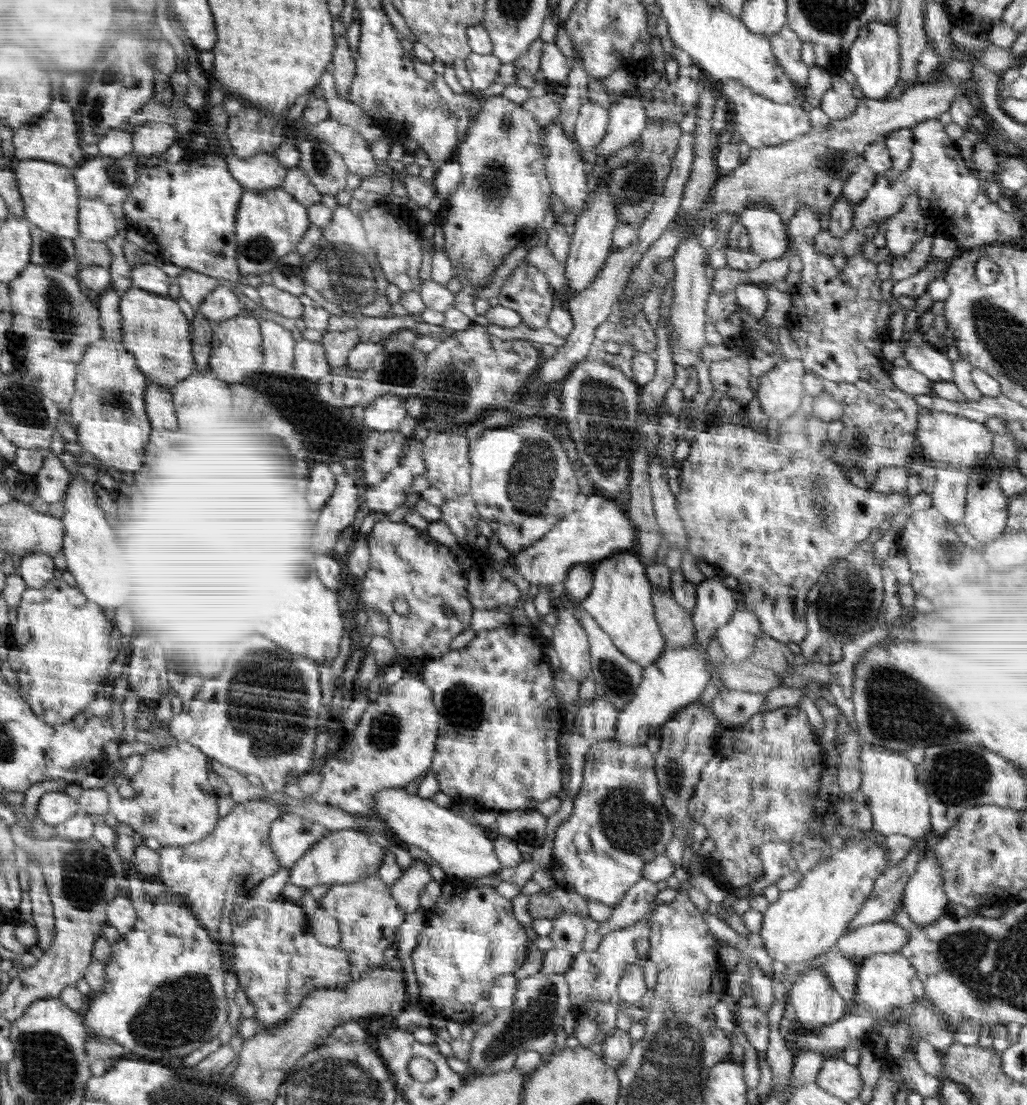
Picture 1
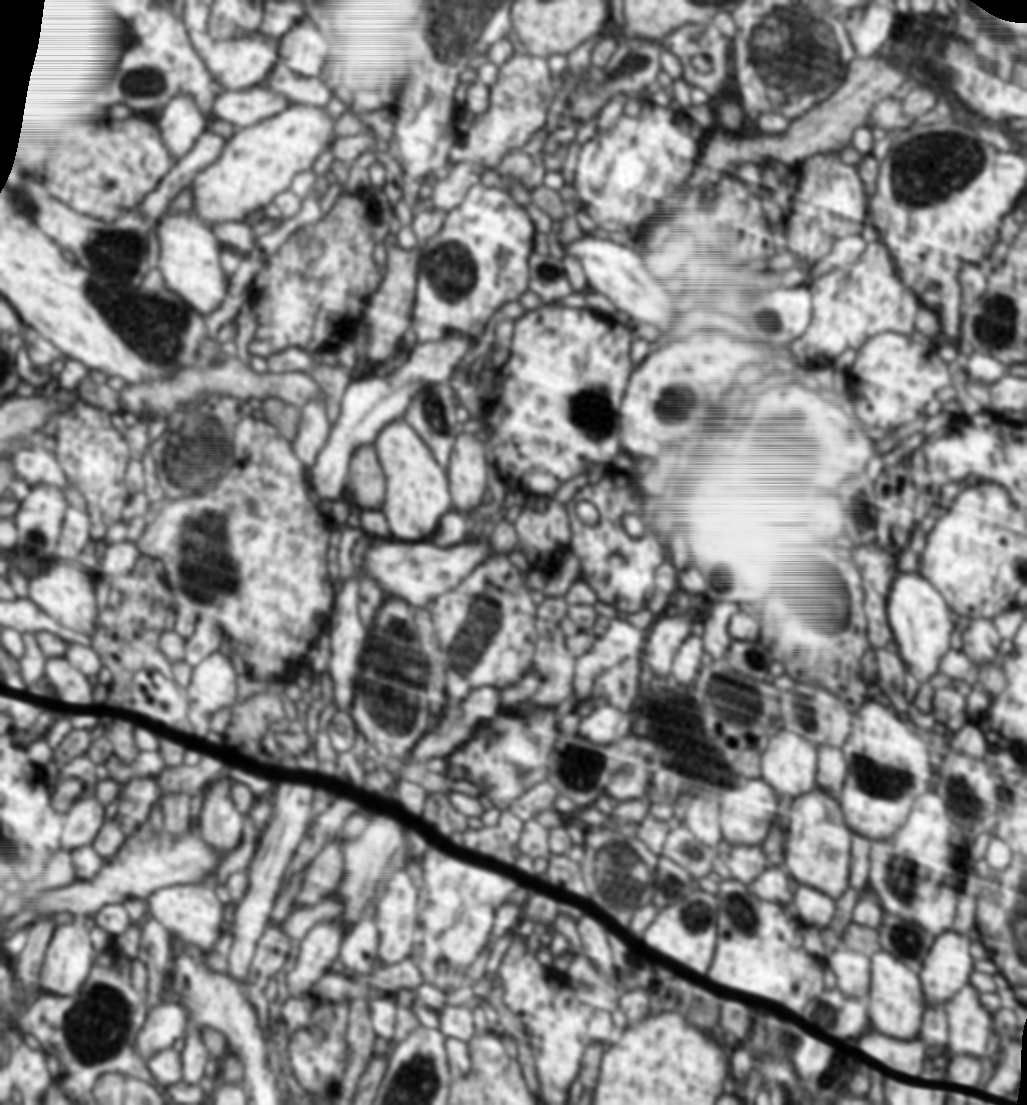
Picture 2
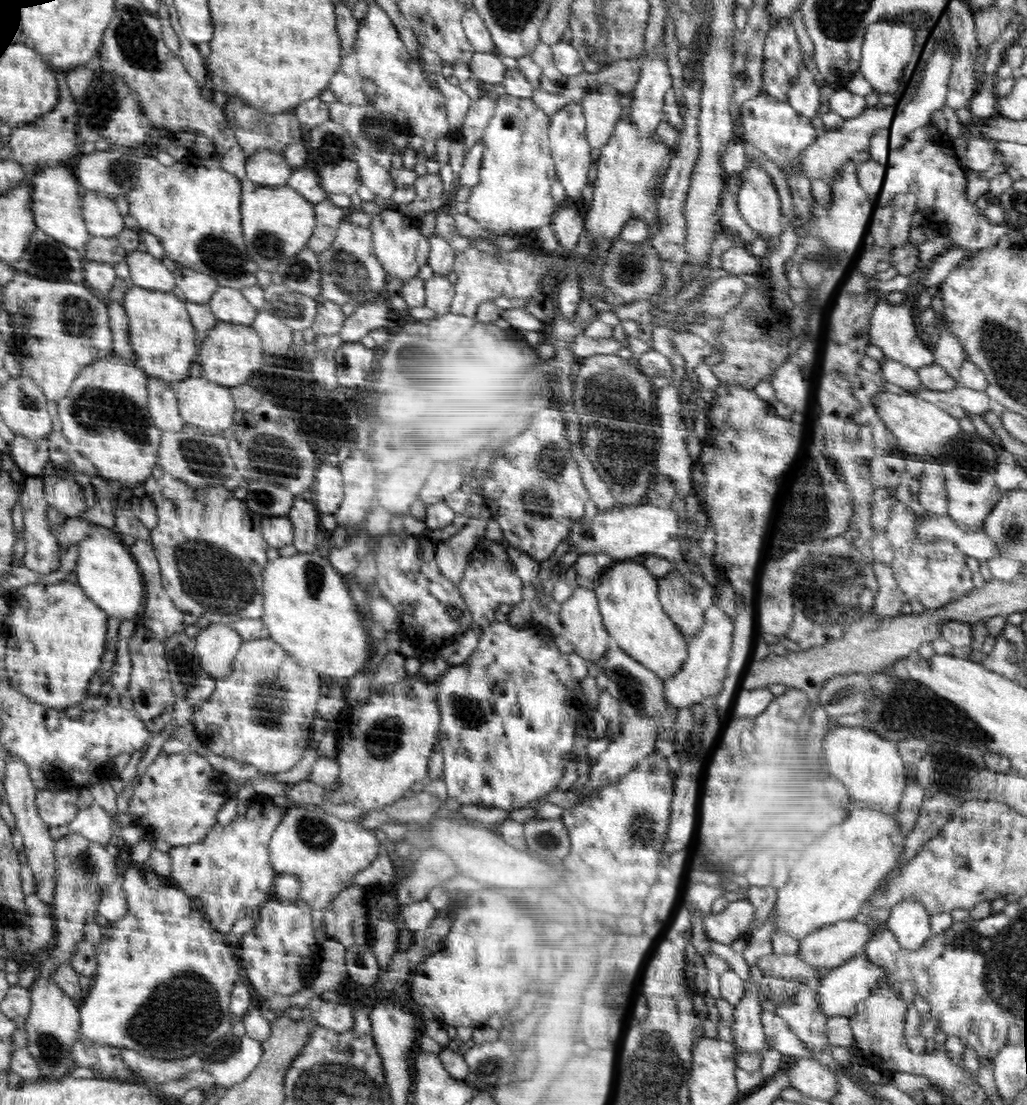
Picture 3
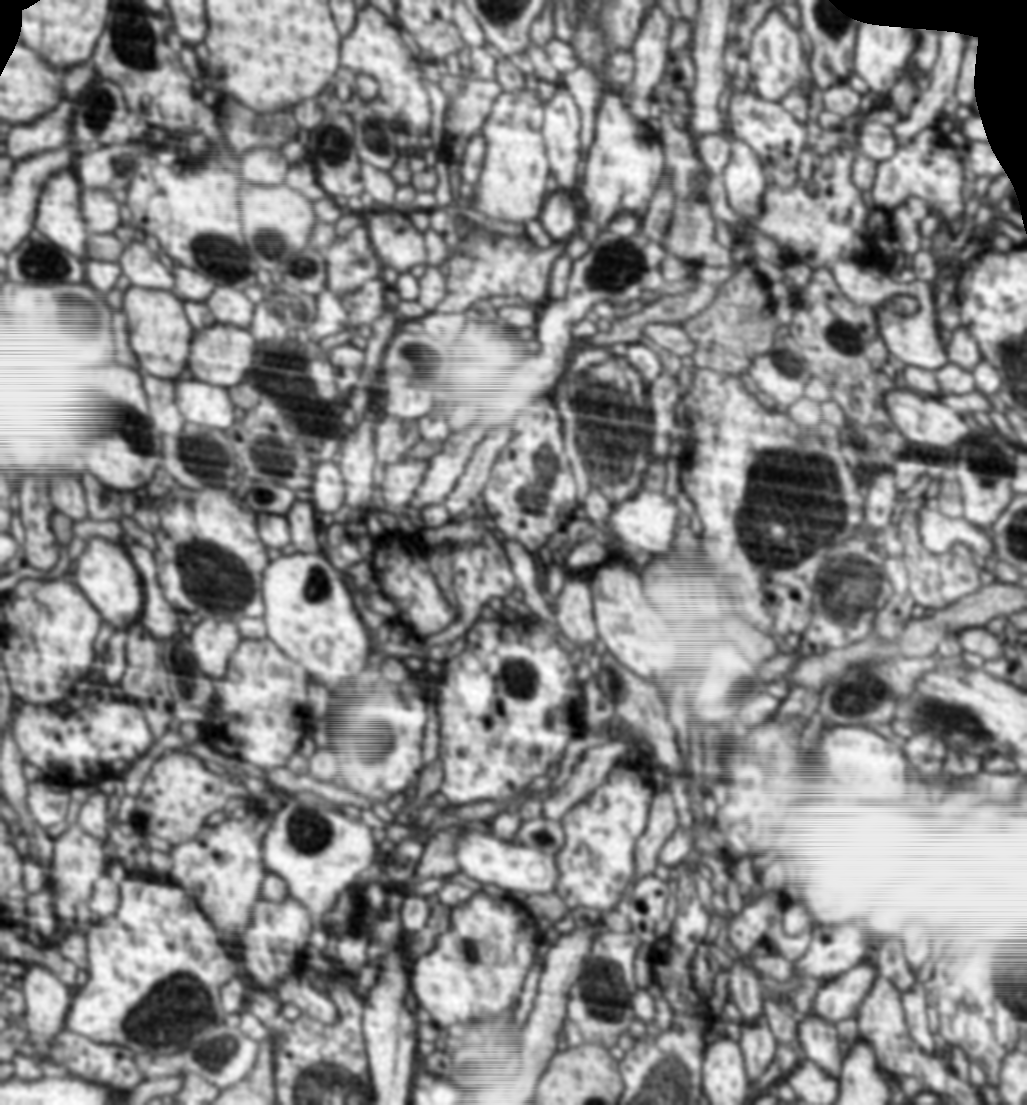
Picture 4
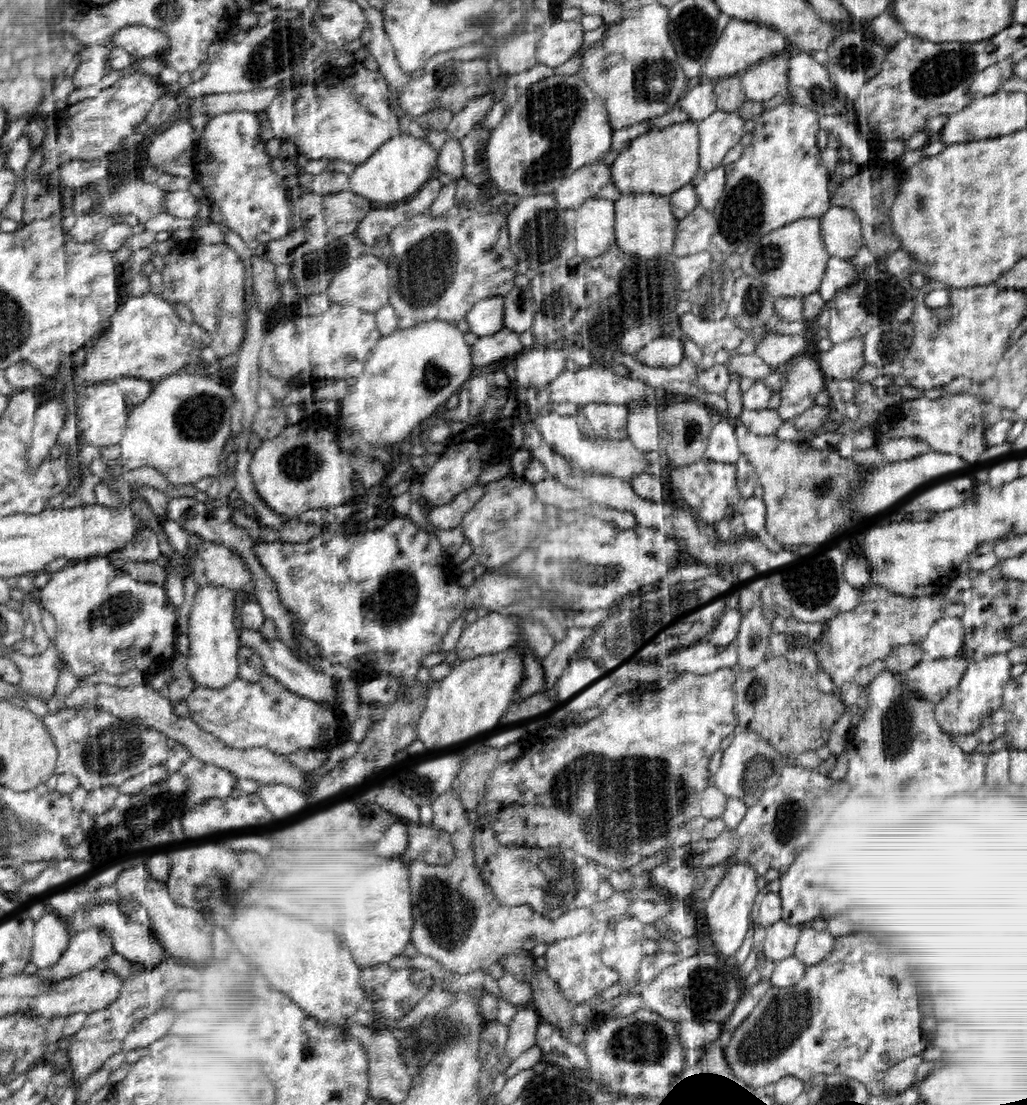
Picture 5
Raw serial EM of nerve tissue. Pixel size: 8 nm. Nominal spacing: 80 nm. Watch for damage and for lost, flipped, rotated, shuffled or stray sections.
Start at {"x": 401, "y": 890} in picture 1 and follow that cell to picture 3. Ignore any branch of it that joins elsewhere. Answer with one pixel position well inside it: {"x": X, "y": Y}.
{"x": 434, "y": 867}

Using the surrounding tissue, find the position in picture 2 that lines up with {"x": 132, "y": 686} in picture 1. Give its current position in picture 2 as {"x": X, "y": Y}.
{"x": 912, "y": 498}

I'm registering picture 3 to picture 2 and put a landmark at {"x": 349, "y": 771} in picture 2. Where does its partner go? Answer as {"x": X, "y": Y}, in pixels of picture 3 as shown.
{"x": 639, "y": 335}

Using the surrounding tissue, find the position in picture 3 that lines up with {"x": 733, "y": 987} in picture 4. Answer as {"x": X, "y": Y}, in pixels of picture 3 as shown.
{"x": 718, "y": 982}

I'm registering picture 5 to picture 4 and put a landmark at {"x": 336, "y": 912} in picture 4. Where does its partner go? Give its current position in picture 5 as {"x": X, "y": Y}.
{"x": 127, "y": 463}

